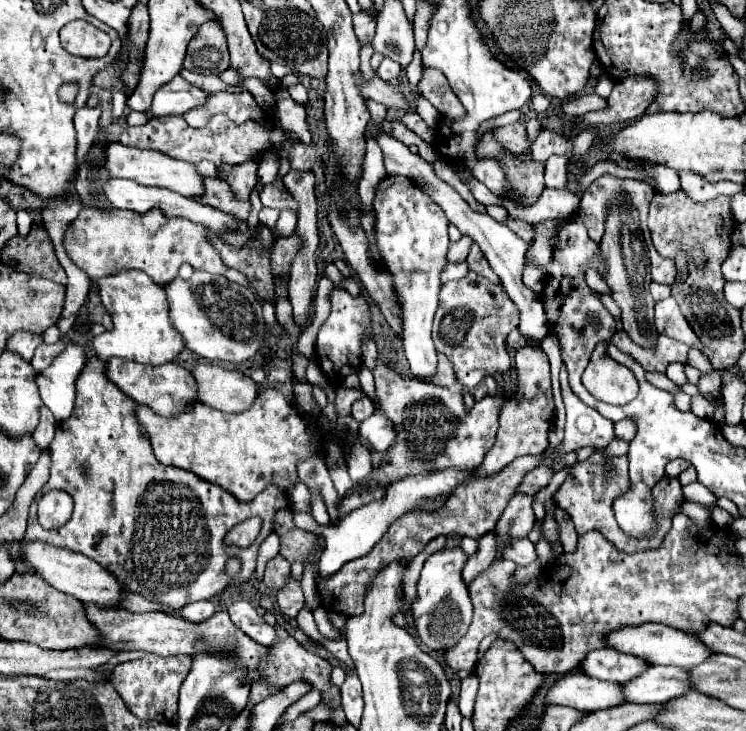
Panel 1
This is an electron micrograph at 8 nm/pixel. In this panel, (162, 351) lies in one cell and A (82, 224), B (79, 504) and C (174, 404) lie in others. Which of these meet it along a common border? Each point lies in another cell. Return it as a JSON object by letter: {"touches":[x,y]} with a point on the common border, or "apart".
{"A":{"touches":[133,269]},"B":{"touches":[95,352]},"C":{"touches":[139,362]}}

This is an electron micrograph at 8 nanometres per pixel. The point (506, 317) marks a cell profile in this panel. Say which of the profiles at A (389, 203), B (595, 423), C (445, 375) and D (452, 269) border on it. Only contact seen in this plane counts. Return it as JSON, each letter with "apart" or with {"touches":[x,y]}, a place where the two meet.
{"A":{"touches":[433,319]},"B":"apart","C":{"touches":[451,365]},"D":{"touches":[456,278]}}

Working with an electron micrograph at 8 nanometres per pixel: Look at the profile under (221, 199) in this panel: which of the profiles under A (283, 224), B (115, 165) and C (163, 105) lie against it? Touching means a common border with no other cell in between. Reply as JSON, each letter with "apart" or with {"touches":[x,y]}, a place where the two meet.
{"A":"apart","B":{"touches":[203,189]},"C":"apart"}

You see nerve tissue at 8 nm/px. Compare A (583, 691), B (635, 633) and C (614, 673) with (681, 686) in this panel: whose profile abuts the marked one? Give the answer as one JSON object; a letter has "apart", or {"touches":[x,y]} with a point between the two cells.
{"A":{"touches":[623,693]},"B":{"touches":[670,665]},"C":{"touches":[637,676]}}

